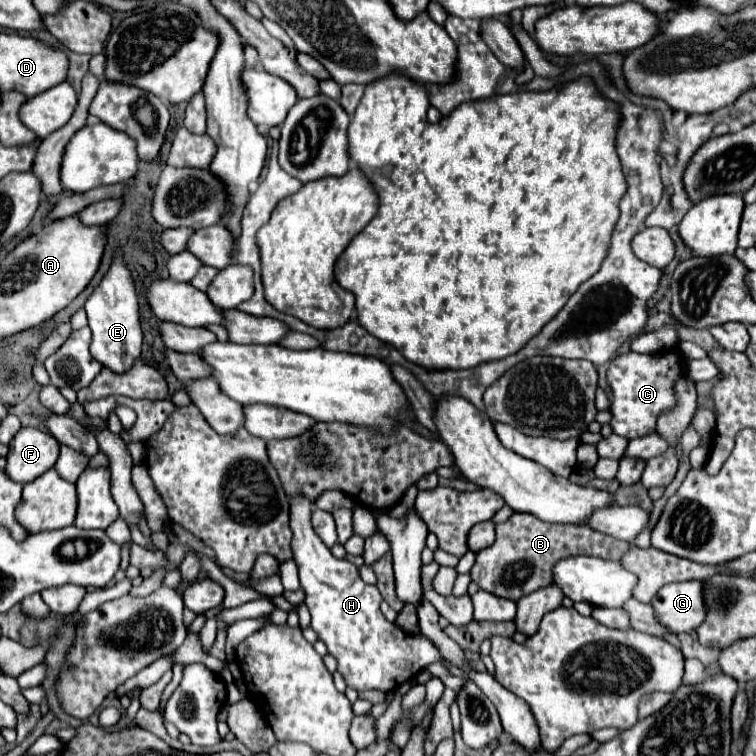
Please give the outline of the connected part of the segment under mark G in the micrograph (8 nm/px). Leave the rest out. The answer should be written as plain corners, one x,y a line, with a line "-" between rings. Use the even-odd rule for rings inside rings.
684,581
662,587
652,601
654,609
658,609
658,619
676,635
700,627
706,619
704,587
706,581

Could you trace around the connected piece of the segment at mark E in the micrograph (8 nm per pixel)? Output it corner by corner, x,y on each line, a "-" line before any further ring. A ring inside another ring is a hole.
116,251
110,269
106,271
100,285
88,297
84,309
88,315
88,327
92,331
92,345
90,345
92,357
116,373
130,369
134,359
140,357
142,329
140,329
140,305
138,305
134,277
124,261
122,251

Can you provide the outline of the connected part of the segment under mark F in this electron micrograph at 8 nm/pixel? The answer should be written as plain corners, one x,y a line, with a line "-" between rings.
22,427
10,441
6,475
16,483
30,483
54,467
58,451
60,445
52,435
36,427

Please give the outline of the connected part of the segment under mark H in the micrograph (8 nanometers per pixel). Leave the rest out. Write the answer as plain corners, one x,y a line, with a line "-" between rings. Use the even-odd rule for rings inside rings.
296,493
290,497
290,529
294,533
292,553
300,571
300,585
306,591
306,605
312,615
312,629
316,631
318,639
326,643
328,653
332,653
338,659
338,671
344,675
348,687
354,687
358,691
366,691
366,689
392,691
404,681
412,679
418,671
422,671
430,663
436,663
436,661
442,663
444,659
440,649
428,637
408,635
396,623
388,623
384,619
378,607
382,601
378,587
364,583
354,563
350,563
348,559
336,559
330,553
330,549
322,543
322,539
312,529
312,521
310,521
312,509
314,509
314,503
302,493

